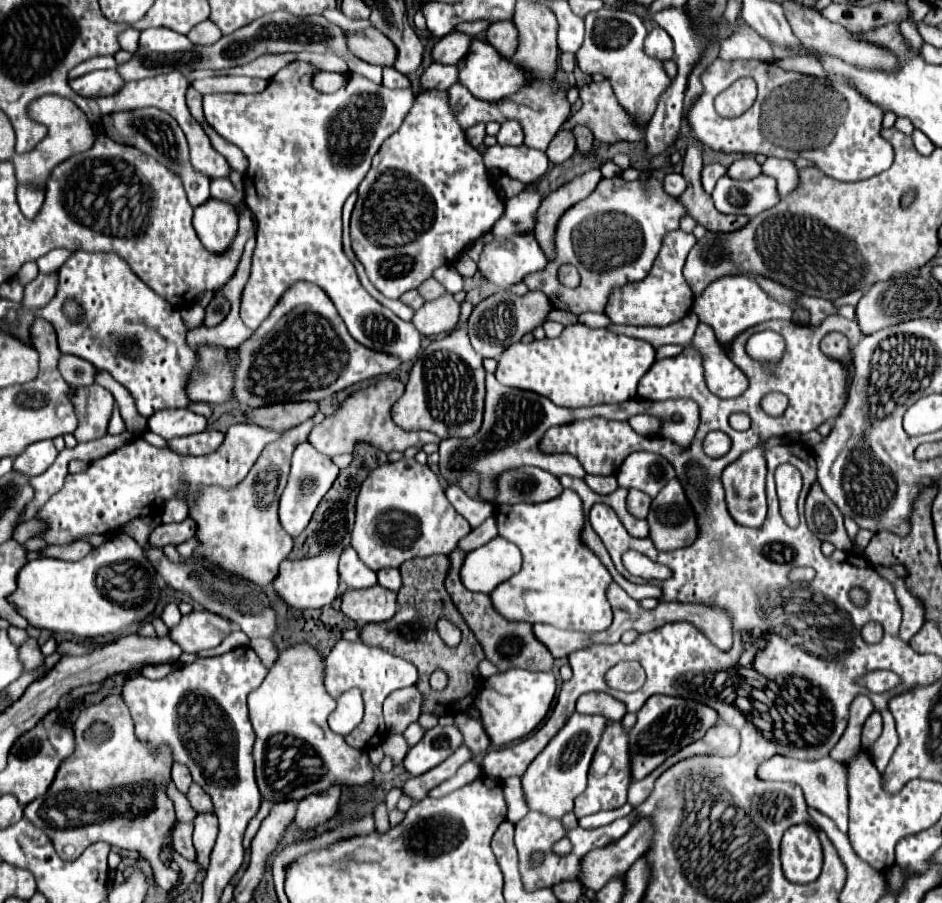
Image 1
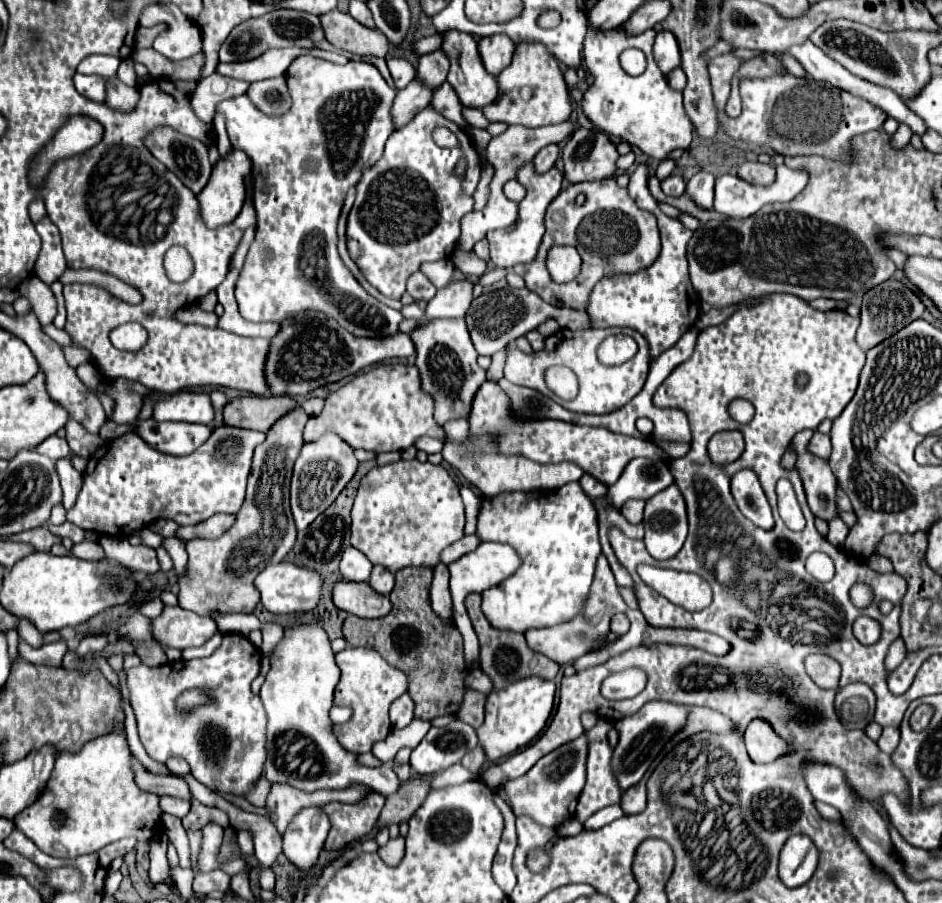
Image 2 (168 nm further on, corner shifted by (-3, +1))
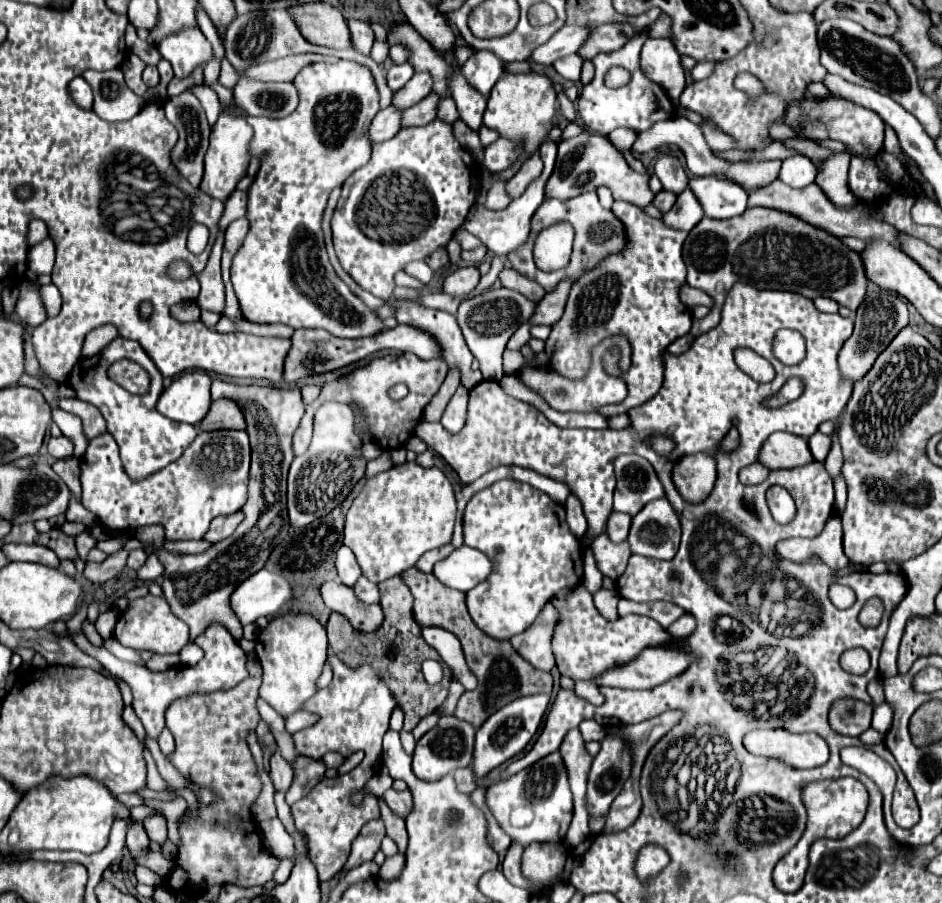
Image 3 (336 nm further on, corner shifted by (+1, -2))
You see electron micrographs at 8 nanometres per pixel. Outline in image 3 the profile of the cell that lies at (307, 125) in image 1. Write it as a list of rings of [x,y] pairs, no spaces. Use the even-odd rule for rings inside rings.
[[[338,61],[334,65],[312,63],[296,75],[294,85],[300,93],[300,103],[294,113],[284,119],[248,117],[254,129],[250,153],[262,157],[262,165],[254,183],[248,187],[246,219],[250,221],[250,229],[232,259],[232,285],[242,315],[252,323],[284,323],[294,329],[318,327],[348,339],[368,337],[382,331],[384,325],[334,273],[326,255],[320,221],[330,191],[370,161],[372,145],[368,141],[368,127],[378,113],[378,91],[370,69],[354,61]]]

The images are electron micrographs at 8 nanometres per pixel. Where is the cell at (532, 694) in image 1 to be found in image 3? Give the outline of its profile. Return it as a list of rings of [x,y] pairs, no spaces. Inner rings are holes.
[[[542,693],[540,695],[518,697],[512,703],[508,703],[506,707],[502,707],[500,711],[496,711],[494,715],[490,715],[488,721],[484,721],[484,725],[476,733],[474,763],[472,763],[472,771],[474,771],[476,777],[488,775],[494,767],[512,759],[514,755],[518,755],[528,745],[528,741],[538,731],[538,725],[542,721],[544,713],[546,713],[548,701],[550,701],[550,695],[542,695]]]

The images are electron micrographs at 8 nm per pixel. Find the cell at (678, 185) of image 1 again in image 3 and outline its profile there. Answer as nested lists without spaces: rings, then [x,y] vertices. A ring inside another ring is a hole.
[[[660,191],[660,193],[654,197],[652,203],[654,203],[662,213],[666,213],[666,211],[672,209],[674,201],[676,201],[676,195],[674,195],[674,193],[670,193],[670,191]]]

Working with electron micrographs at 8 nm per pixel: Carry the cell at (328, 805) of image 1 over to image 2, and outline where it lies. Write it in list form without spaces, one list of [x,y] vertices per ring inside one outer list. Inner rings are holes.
[[[302,808],[282,838],[286,858],[300,870],[308,870],[316,862],[328,832],[330,820],[322,808]]]

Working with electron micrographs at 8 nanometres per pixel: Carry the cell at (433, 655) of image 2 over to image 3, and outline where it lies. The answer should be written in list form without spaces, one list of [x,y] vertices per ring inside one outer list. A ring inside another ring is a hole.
[[[396,575],[392,579],[386,579],[378,585],[378,589],[382,591],[382,607],[384,607],[384,623],[378,631],[374,633],[358,633],[356,629],[350,627],[350,623],[340,615],[340,613],[332,613],[326,629],[328,629],[328,645],[330,649],[340,657],[342,663],[346,663],[348,667],[356,669],[364,663],[368,663],[388,685],[388,689],[392,691],[396,703],[402,707],[404,711],[404,731],[412,731],[418,721],[430,713],[434,713],[446,699],[448,695],[448,687],[450,687],[450,669],[444,671],[444,677],[438,685],[428,685],[420,665],[424,659],[436,659],[440,661],[440,655],[428,647],[422,639],[422,629],[418,627],[418,623],[414,621],[412,615],[412,595],[410,589],[406,587],[406,583]]]

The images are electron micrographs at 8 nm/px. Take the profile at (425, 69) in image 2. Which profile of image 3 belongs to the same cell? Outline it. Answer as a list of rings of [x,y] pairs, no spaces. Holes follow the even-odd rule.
[[[414,73],[414,77],[392,95],[392,107],[408,109],[432,91],[432,77],[428,73]]]

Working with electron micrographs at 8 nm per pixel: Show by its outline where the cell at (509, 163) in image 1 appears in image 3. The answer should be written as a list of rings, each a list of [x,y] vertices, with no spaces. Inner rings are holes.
[[[548,135],[544,137],[538,153],[540,153],[540,159],[544,163],[544,169],[540,173],[540,177],[536,177],[528,187],[526,191],[522,193],[522,197],[514,199],[506,209],[502,211],[490,211],[490,209],[482,209],[480,205],[474,205],[472,211],[468,213],[468,219],[464,223],[464,227],[476,235],[494,255],[502,255],[506,257],[510,251],[514,251],[516,247],[520,247],[526,239],[528,239],[528,233],[530,233],[530,219],[534,215],[534,211],[540,207],[540,203],[544,201],[544,185],[548,181],[548,177],[552,175],[552,169],[554,169],[554,161],[556,161],[556,141],[548,139]]]

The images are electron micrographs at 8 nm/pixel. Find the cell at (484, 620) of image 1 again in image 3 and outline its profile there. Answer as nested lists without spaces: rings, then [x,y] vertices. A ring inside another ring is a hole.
[[[416,569],[402,571],[400,577],[404,577],[412,597],[414,597],[414,619],[420,627],[440,627],[450,633],[454,633],[460,643],[464,657],[468,661],[470,671],[478,677],[478,687],[474,691],[464,691],[464,695],[458,699],[456,717],[472,723],[476,729],[500,707],[508,705],[512,699],[534,695],[534,693],[550,693],[552,691],[552,675],[534,669],[530,663],[526,663],[510,645],[510,641],[496,641],[482,633],[470,619],[464,603],[464,593],[456,589],[448,589],[442,583],[438,583],[432,573],[420,573]]]

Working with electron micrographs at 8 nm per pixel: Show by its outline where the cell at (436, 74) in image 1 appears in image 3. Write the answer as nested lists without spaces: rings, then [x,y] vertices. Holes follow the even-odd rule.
[[[386,107],[378,111],[376,119],[370,123],[370,129],[368,129],[368,137],[372,139],[372,145],[392,139],[402,129],[400,117],[402,117],[402,111],[394,107]]]

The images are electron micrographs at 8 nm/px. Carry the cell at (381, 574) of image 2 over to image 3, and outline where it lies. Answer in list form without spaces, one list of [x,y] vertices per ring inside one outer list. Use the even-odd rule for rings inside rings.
[[[360,577],[358,579],[358,583],[354,585],[354,593],[356,593],[356,597],[362,601],[362,603],[378,603],[378,599],[380,599],[380,593],[378,593],[378,585],[376,583],[372,583],[372,581],[368,581],[366,577]]]

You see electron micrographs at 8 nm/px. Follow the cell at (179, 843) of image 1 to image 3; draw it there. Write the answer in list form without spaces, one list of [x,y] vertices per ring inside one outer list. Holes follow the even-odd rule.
[[[148,747],[144,749],[144,759],[146,759],[146,763],[148,763],[148,789],[152,789],[152,791],[164,791],[164,789],[168,787],[168,783],[166,783],[166,781],[160,777],[160,773],[156,771],[156,763],[154,763]]]

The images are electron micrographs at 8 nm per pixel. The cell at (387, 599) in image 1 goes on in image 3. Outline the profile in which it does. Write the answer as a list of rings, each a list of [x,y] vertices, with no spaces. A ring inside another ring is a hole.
[[[326,581],[320,587],[320,593],[322,593],[324,603],[332,611],[344,615],[356,631],[372,633],[382,625],[384,613],[380,609],[380,605],[364,605],[362,601],[356,599],[356,595],[350,587],[346,587],[338,581]]]

